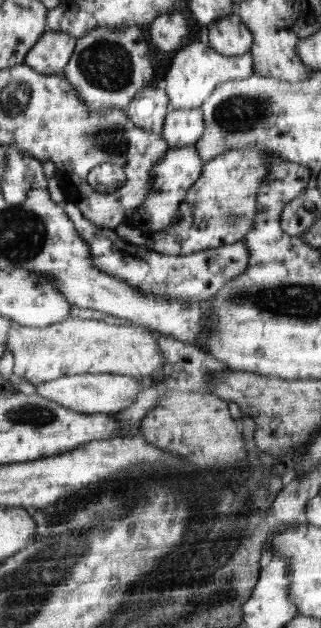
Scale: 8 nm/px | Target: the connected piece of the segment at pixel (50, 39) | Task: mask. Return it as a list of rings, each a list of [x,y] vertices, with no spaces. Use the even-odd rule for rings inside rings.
[[[47,31],[38,40],[32,51],[24,58],[24,63],[33,66],[38,73],[62,73],[76,51],[77,39],[72,34]]]

